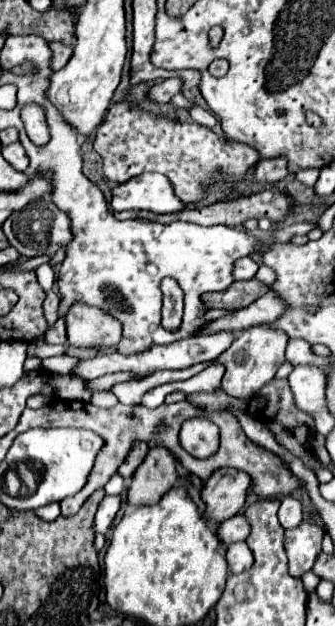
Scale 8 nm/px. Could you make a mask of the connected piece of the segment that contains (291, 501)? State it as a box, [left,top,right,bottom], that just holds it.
[278,497,302,529]

